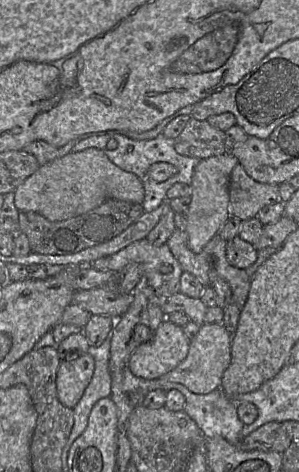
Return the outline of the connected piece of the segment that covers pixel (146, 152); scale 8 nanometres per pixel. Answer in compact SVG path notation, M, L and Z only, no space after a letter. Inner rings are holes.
M174 130L174 132L171 132L168 135L157 135L155 139L138 140L135 144L123 144L122 149L112 147L112 143L97 147L94 146L92 148L107 148L112 152L116 152L117 156L114 156L114 164L136 176L148 176L150 169L157 163L168 163L174 166L178 172L176 172L165 182L153 183L152 180L149 180L150 196L155 196L155 198L158 199L159 214L161 209L163 209L166 205L168 190L175 184L183 184L188 180L192 180L196 167L200 162L200 160L196 158L182 156L177 153L175 145L180 137L180 134L181 133L178 132L178 130Z

